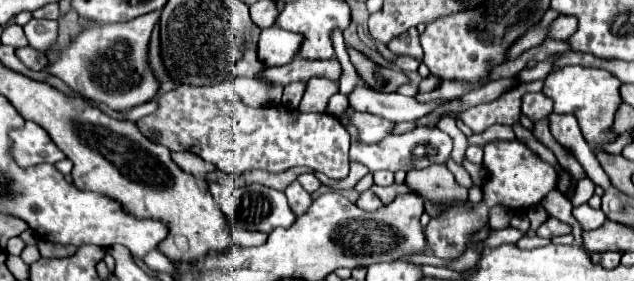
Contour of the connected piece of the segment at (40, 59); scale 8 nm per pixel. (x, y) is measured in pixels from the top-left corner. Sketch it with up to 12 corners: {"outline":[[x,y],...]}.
{"outline":[[19,48],[17,56],[29,70],[43,70],[49,62],[45,52]]}

